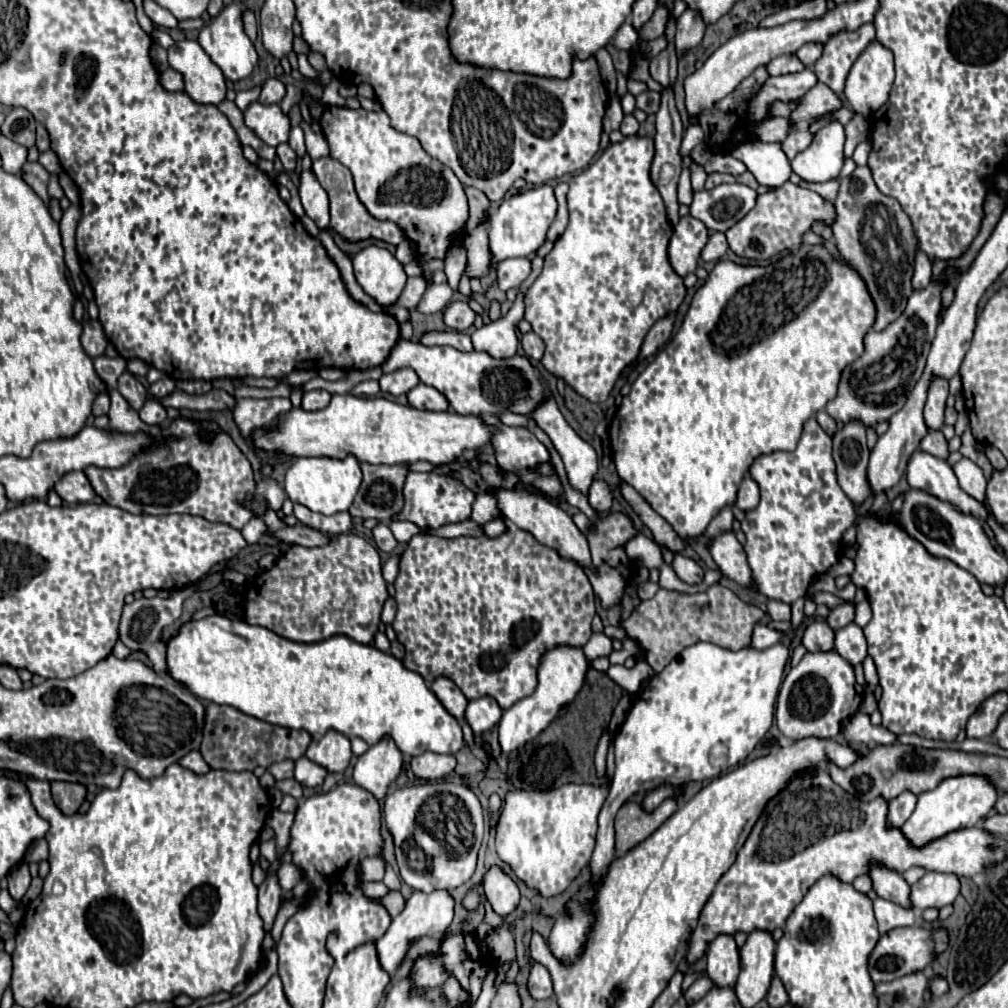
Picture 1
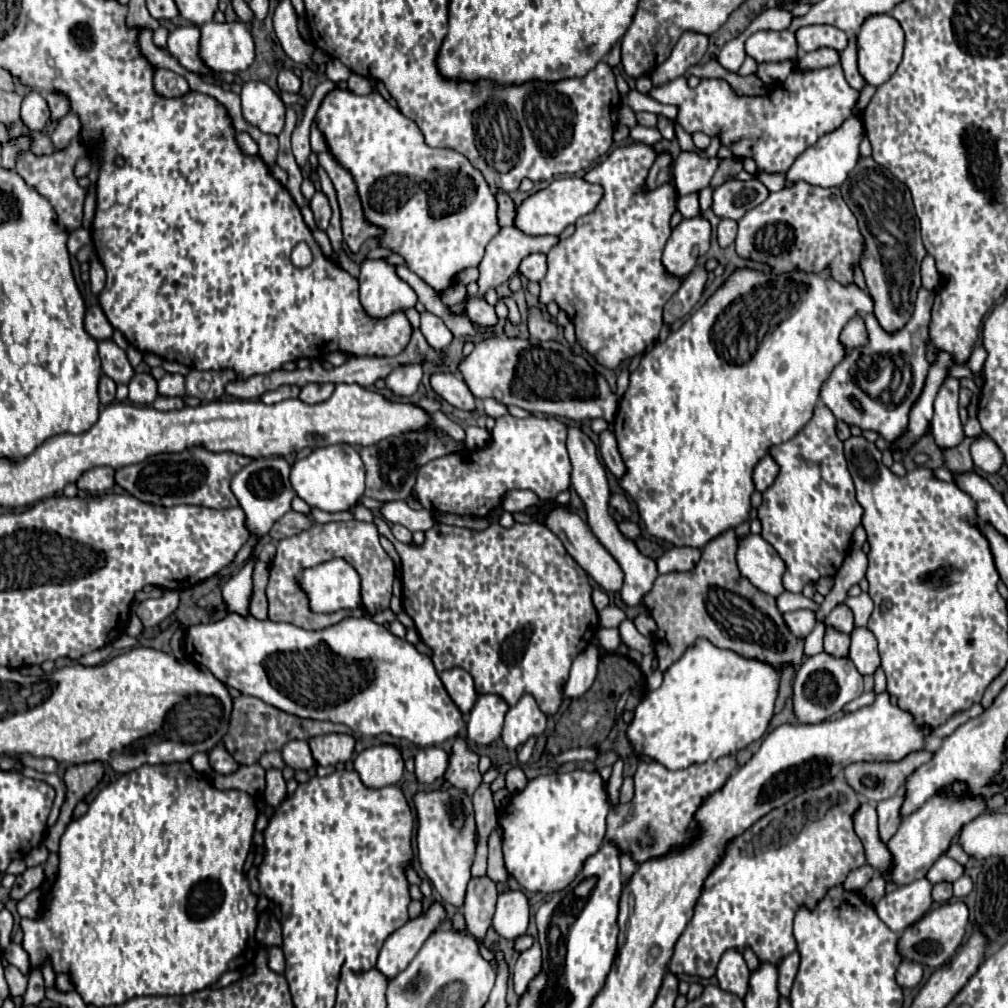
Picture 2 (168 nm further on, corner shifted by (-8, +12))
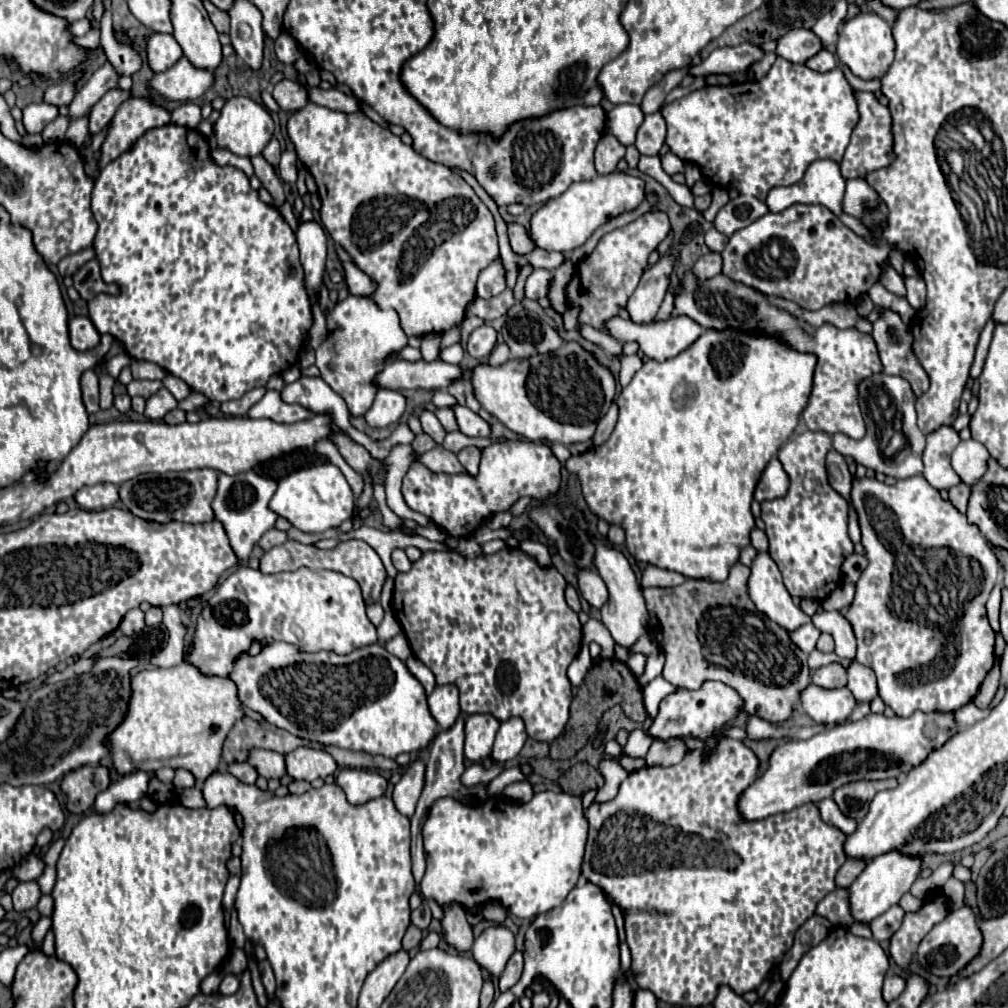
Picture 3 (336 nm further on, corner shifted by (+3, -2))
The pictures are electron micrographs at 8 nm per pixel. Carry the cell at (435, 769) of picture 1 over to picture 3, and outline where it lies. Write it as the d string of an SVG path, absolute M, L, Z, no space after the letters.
M413 760L393 790L393 802L397 810L409 818L413 816L417 800L423 792L423 772L425 772L423 760Z

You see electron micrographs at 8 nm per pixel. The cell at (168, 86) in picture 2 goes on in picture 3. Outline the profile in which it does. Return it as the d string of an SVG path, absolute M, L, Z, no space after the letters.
M151 98L125 100L107 126L107 136L101 144L101 156L97 168L105 168L111 160L131 148L131 144L147 130L171 122L171 112L165 106L155 104Z

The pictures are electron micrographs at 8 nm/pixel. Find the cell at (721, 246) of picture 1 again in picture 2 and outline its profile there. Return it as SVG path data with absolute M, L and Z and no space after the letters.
M724 218L720 224L718 224L718 242L720 242L720 246L724 248L724 246L730 246L732 242L734 242L734 238L736 238L736 222L734 220L728 220L728 218Z

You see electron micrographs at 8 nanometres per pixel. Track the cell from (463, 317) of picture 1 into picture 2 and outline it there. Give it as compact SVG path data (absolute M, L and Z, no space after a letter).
M478 296L468 298L468 308L466 316L472 320L472 324L480 328L494 328L498 324L498 316L494 312L494 306L490 306L486 300L480 300Z

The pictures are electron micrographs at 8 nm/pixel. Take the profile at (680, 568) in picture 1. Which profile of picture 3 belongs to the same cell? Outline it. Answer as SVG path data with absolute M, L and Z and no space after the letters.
M647 566L641 578L641 586L643 588L651 588L651 586L679 586L683 584L687 578L679 572L671 572L671 570L663 570L657 566Z

